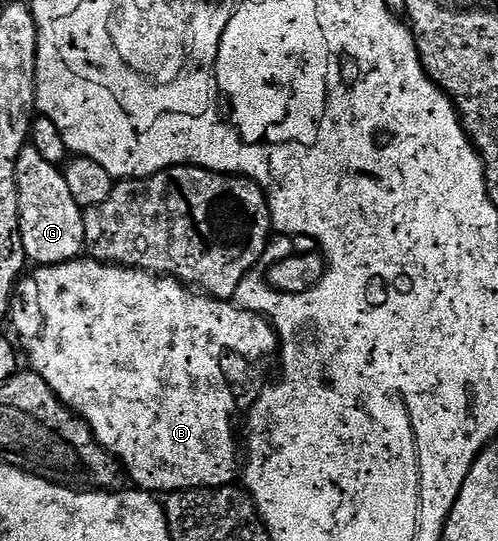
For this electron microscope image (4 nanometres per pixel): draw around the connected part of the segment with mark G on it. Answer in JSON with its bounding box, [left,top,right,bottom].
[16,148,84,267]

